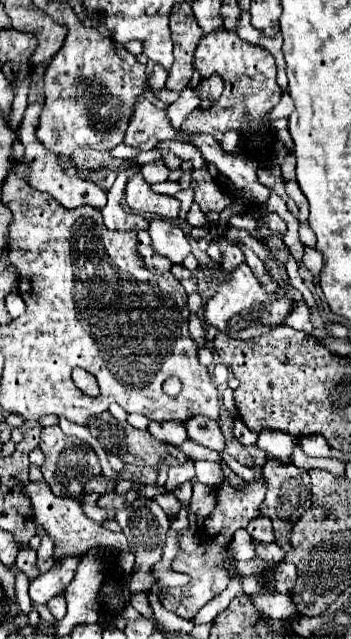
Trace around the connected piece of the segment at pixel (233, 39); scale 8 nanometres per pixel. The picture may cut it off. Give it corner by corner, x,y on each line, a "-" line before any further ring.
222,28
200,40
194,54
194,68
200,72
202,78
218,74
224,82
224,92
216,102
212,102
208,110
196,108
184,118
184,134
210,134
216,130
240,132
244,130
244,126
250,124
258,124
260,134
268,132
270,122
266,120
266,114
280,102
282,96
282,90
276,84
276,64
268,50
248,44
240,40
236,32
228,32

